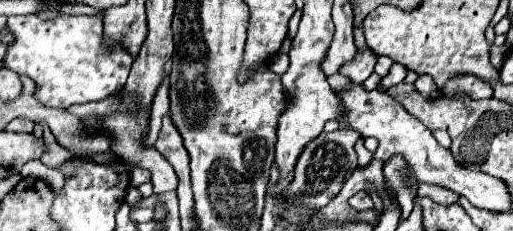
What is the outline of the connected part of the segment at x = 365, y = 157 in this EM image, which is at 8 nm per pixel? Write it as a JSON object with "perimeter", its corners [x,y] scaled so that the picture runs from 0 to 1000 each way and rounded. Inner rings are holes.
{"perimeter":[[[704,602],[704,610],[696,610],[696,628],[692,628],[692,654],[696,654],[696,671],[700,671],[700,732],[715,723],[715,714],[727,697],[727,662],[719,662],[719,654],[712,645],[712,628],[708,628],[708,602]]]}

